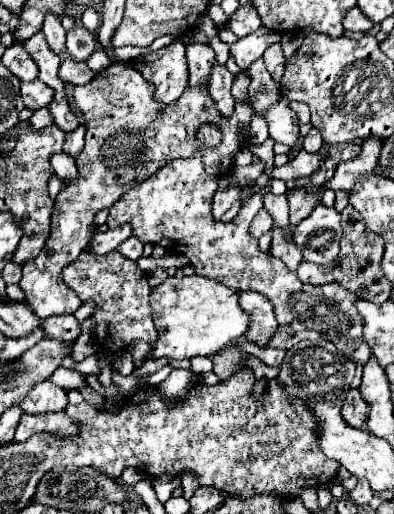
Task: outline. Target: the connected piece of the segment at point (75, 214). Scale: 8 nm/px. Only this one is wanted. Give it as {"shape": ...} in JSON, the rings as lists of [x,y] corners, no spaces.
{"shape":[[[116,62],[116,66],[109,68],[98,72],[88,84],[74,88],[74,106],[84,118],[86,126],[86,144],[76,162],[80,178],[74,184],[66,184],[56,196],[50,238],[38,258],[22,266],[24,274],[20,288],[40,318],[72,314],[82,304],[78,296],[62,282],[60,272],[68,262],[76,260],[76,256],[90,242],[90,228],[98,210],[112,208],[112,204],[116,204],[116,200],[128,188],[142,184],[160,168],[164,168],[164,164],[176,158],[190,158],[196,150],[194,132],[204,122],[214,122],[224,132],[220,146],[208,152],[204,160],[206,172],[216,178],[228,174],[234,168],[234,154],[242,150],[242,142],[250,138],[252,108],[246,100],[236,100],[234,112],[224,116],[216,108],[208,86],[200,84],[188,86],[180,100],[174,100],[172,104],[160,104],[152,100],[152,84],[140,76],[140,70],[136,70],[132,62]]]}

